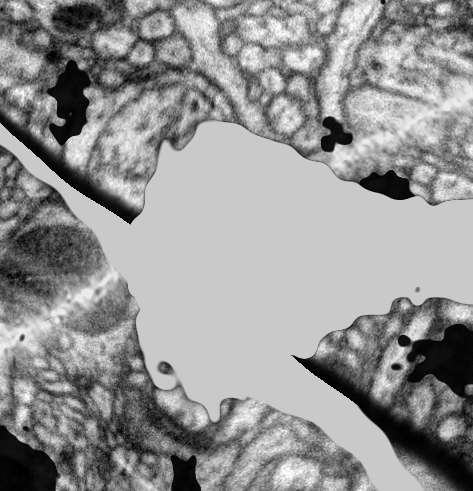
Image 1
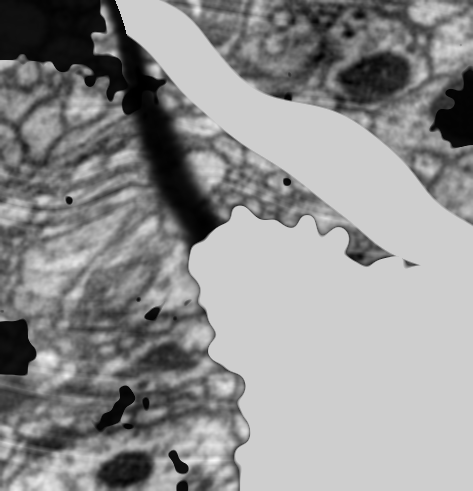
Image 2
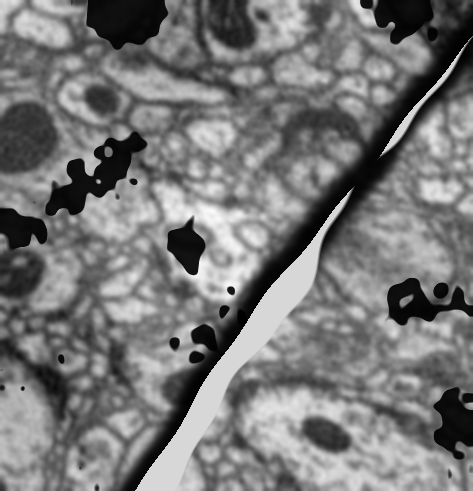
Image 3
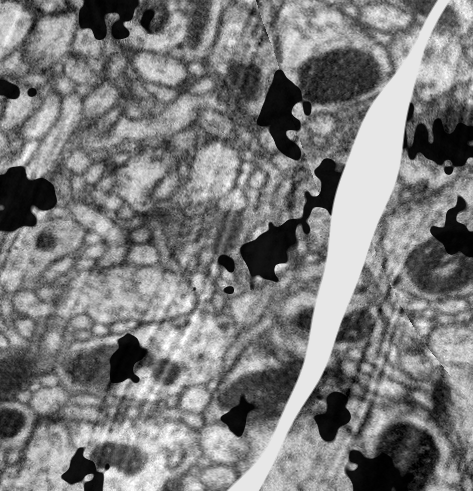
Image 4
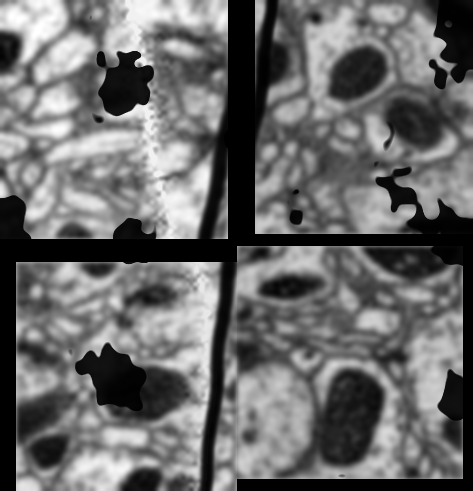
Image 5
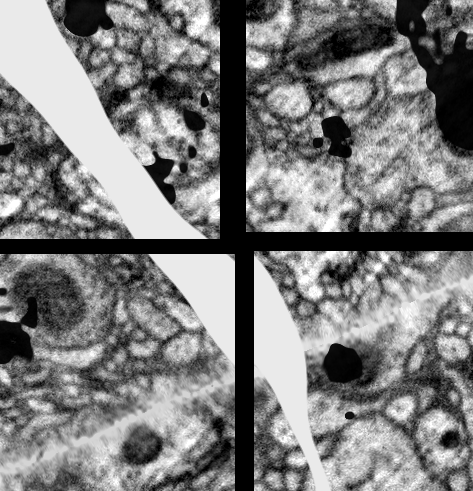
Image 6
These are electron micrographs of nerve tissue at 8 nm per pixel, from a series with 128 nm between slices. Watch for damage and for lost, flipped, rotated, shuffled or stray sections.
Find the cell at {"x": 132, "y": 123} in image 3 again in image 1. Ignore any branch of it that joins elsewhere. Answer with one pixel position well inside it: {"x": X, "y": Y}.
{"x": 370, "y": 108}

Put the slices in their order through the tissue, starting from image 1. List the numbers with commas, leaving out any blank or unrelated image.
1, 6, 3, 2, 4, 5

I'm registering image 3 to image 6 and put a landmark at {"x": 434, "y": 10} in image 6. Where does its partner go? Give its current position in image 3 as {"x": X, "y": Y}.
{"x": 64, "y": 36}

